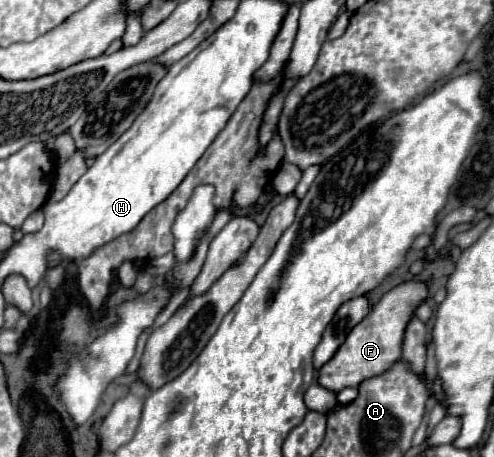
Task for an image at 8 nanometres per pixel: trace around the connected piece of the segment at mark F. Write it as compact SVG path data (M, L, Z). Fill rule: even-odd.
M406 281L390 289L382 295L382 299L374 305L374 309L364 317L352 333L346 337L340 351L318 371L318 383L330 391L340 391L346 387L358 387L362 381L382 375L394 363L402 359L402 339L404 329L414 317L414 311L428 297L426 281Z

